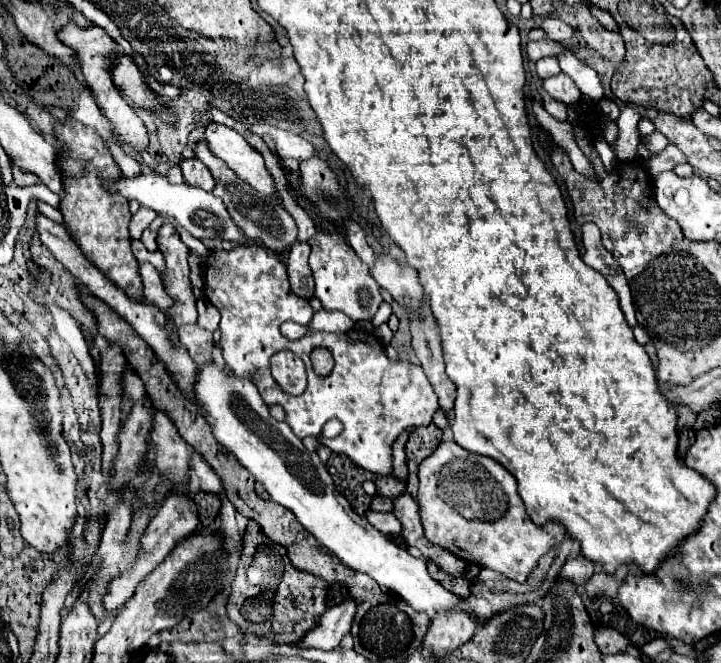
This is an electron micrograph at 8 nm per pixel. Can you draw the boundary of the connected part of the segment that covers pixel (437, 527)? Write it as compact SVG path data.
M441 442L437 450L419 464L417 506L427 540L447 548L465 562L491 568L521 584L539 566L539 558L565 538L561 524L549 522L545 528L539 528L527 518L515 478L503 466L487 456L467 452L455 442Z

